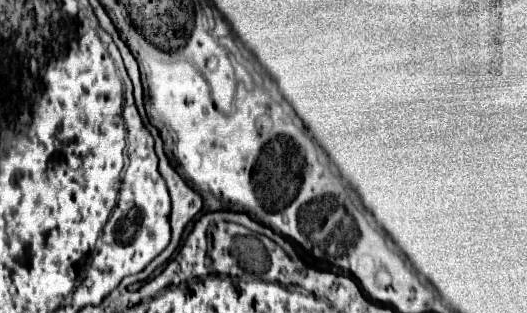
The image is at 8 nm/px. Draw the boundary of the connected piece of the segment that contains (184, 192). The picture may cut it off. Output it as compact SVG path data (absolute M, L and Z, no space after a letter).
M135 100L135 104L141 116L143 124L150 131L151 135L154 138L154 141L155 141L154 148L159 159L158 169L161 176L166 182L166 185L168 187L168 191L170 194L171 212L170 212L169 220L170 220L170 226L171 226L171 240L169 242L169 246L167 246L167 248L165 248L165 250L163 250L163 252L161 252L161 254L159 254L159 256L157 256L157 258L155 258L155 260L153 260L153 262L151 262L151 264L149 264L149 266L147 266L145 270L143 270L143 272L139 272L138 274L123 278L123 280L118 285L119 292L123 292L123 290L128 290L128 286L130 284L133 284L135 282L141 282L141 280L147 280L147 278L149 278L149 276L153 274L153 270L155 270L157 266L161 266L161 264L165 264L165 262L167 262L167 258L172 257L173 253L176 251L176 249L179 247L181 243L183 228L187 226L187 222L189 222L189 220L191 220L191 218L193 218L193 216L195 216L195 214L197 214L197 212L199 212L199 210L201 210L203 206L203 200L201 196L197 192L195 192L195 190L191 190L191 188L187 186L185 181L179 176L179 174L173 169L173 167L169 163L169 160L163 149L163 141L160 137L160 134L158 130L150 124L148 120L148 117L146 115L146 111L144 108L144 102L143 104L137 104L137 100Z

